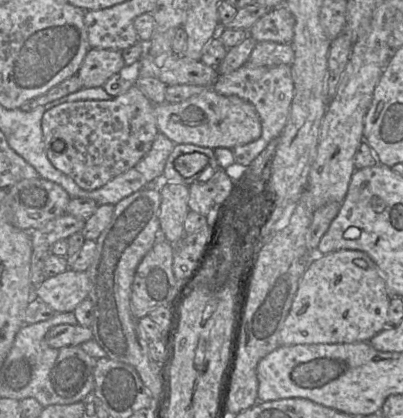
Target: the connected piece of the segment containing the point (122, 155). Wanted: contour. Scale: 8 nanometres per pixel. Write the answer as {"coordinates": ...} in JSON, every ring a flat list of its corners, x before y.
{"coordinates":[[133,84,127,92,109,100,79,100,61,103,42,117,46,154,55,168,71,177,79,187,92,191,135,166,151,149,159,133,153,104]]}

